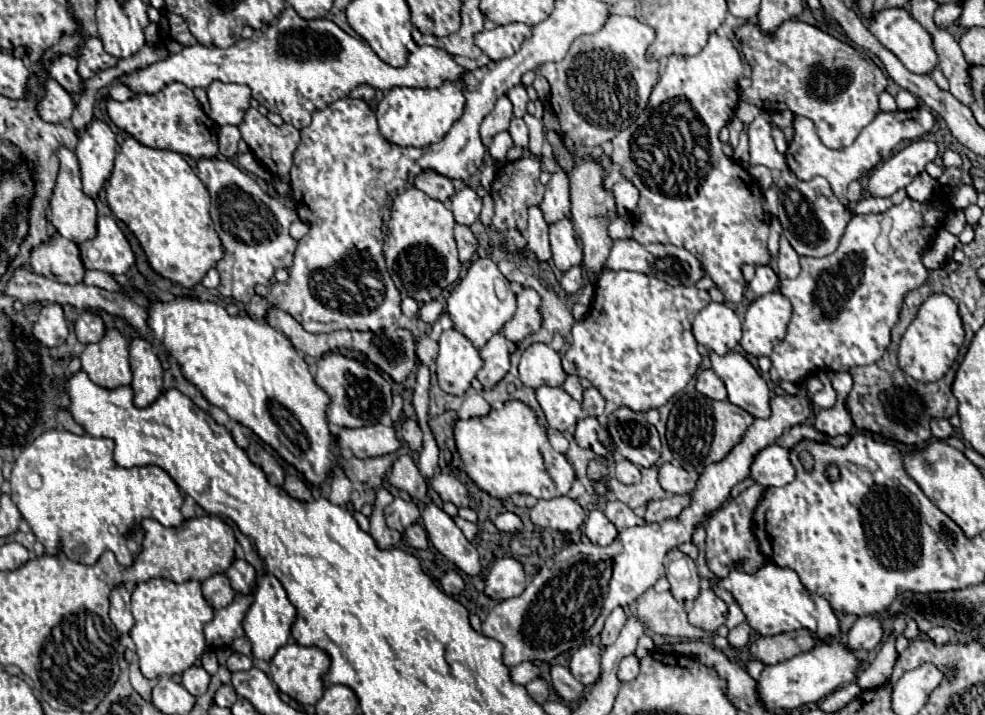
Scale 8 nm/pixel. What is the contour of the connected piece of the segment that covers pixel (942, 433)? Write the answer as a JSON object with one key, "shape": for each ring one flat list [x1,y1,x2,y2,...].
{"shape":[[932,420,930,426,932,426,932,434,934,434,934,438,938,438,938,440,950,438,952,432,954,432,954,428,952,428,952,424,950,424,948,420]]}

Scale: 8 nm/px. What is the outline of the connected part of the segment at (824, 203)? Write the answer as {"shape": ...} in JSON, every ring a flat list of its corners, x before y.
{"shape":[[786,168,778,174,774,180,774,186,778,190,780,206,778,218,784,228,784,236,792,244,792,248,800,256,828,256,838,248,838,242,844,234,844,228,848,220,852,218,852,212,840,204,840,200,834,196,828,180,824,178,812,178,808,182,798,180,792,176,792,170]]}

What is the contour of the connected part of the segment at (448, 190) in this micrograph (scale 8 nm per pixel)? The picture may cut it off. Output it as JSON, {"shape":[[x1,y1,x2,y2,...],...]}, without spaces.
{"shape":[[432,170,422,172,422,174,416,178,414,186,416,186,418,190,426,192,430,198,434,198,434,200,438,200,438,202,448,202,448,200,454,196,454,192,456,192,450,178,440,176,440,174,432,172]]}

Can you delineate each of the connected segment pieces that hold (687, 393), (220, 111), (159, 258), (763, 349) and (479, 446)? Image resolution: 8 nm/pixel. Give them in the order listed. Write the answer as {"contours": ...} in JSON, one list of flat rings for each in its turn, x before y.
{"contours":[[[690,382,682,392,678,392,672,398,672,404,674,406,668,416,668,432,666,432,668,446,676,456,682,458,682,462,690,462,698,474,702,474,704,468,708,468,710,464,724,460,724,456,728,456,728,452,736,444,740,444,746,428,754,422,754,418,748,412,730,404,728,400,718,402,702,396,694,388,694,382]],[[212,82,208,86,208,100,210,100,210,118,224,124,240,124,244,112,250,108,250,88,242,84,224,84]],[[132,138,126,140,108,180,106,200,110,210,138,238,152,270,182,288,194,288,224,258,224,246,208,214,210,194,190,164,176,152,148,148]],[[778,290,760,296,746,308,740,346,752,356,770,356,772,348,784,340,792,306]],[[518,400,494,408,484,418,458,420,454,438,466,474,490,496,506,498,520,492,534,498,558,498,566,496,576,480,566,456,550,446,546,430,536,422,536,414]]]}

